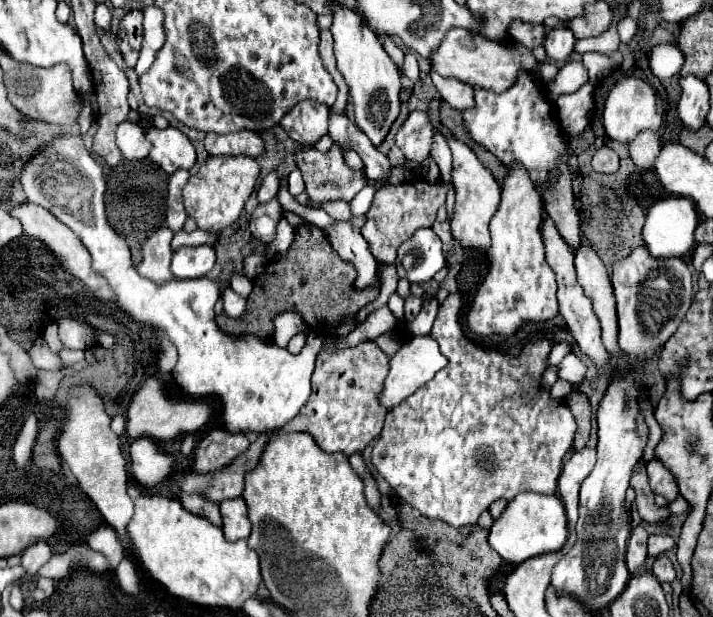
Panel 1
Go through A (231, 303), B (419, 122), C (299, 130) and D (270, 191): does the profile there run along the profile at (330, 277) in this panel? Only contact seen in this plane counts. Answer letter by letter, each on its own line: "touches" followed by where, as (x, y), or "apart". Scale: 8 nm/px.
A: touches (239, 315)
B: apart
C: apart
D: apart

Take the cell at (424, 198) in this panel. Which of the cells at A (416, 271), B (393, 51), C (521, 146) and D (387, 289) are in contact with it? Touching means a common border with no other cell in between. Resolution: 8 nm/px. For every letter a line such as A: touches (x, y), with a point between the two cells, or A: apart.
A: touches (407, 240)
B: apart
C: apart
D: touches (386, 264)

